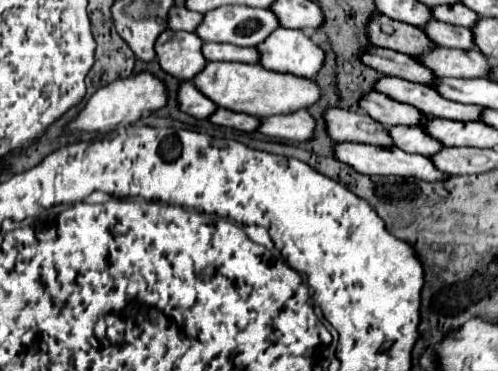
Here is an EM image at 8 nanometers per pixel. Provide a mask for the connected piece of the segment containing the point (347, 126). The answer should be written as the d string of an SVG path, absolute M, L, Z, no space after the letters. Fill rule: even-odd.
M330 107L324 111L326 131L332 141L352 141L352 143L368 143L378 147L390 147L392 139L388 131L378 123L372 121L366 113L354 113L338 107ZM340 131L340 135L334 135Z

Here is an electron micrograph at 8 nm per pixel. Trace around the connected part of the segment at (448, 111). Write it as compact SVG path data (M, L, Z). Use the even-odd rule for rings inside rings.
M382 77L374 85L374 91L390 95L394 101L410 103L412 107L418 107L418 111L430 117L444 117L444 119L454 119L454 121L478 121L480 111L482 111L482 107L478 105L462 105L456 101L448 101L440 97L434 89L430 91L428 85L410 83L398 77ZM462 115L476 115L476 119L466 119Z

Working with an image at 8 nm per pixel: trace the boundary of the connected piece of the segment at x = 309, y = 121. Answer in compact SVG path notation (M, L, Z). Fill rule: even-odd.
M294 111L290 115L262 117L258 133L266 137L278 137L286 141L306 141L314 135L314 119L308 111Z

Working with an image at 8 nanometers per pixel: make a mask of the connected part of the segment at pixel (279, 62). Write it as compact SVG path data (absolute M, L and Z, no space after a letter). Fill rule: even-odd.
M278 27L258 45L258 53L262 55L258 63L268 67L268 71L292 73L306 79L312 79L324 63L324 51L298 29Z

